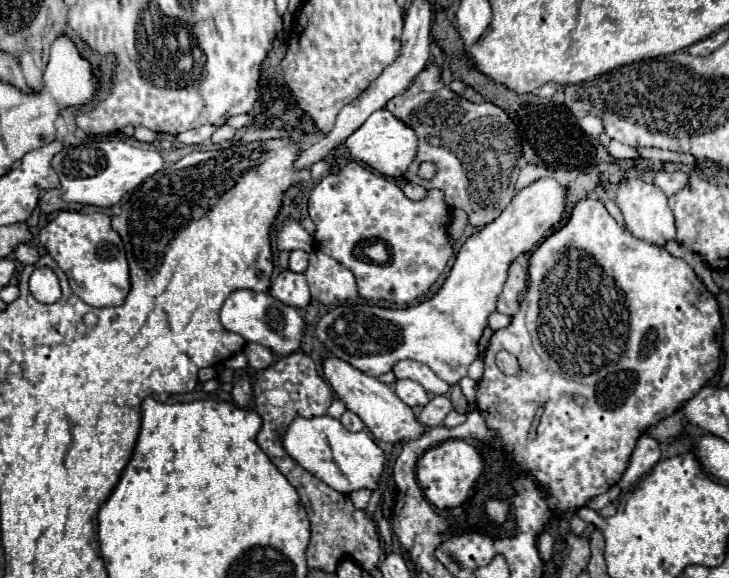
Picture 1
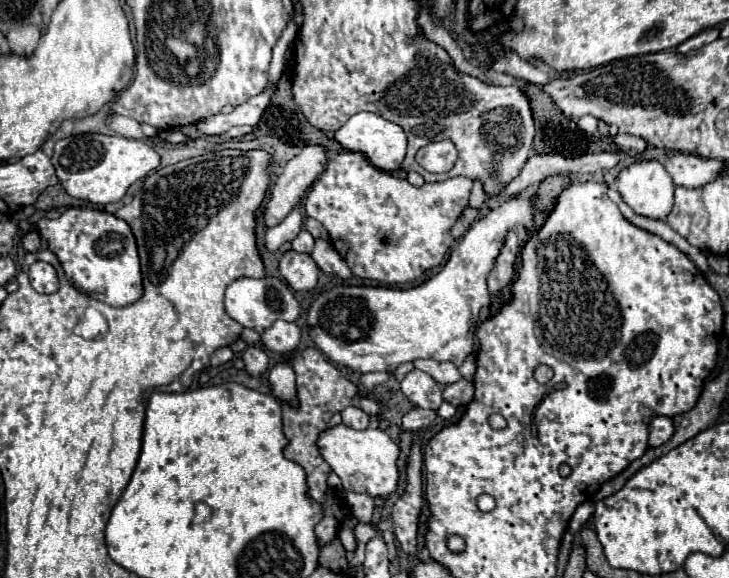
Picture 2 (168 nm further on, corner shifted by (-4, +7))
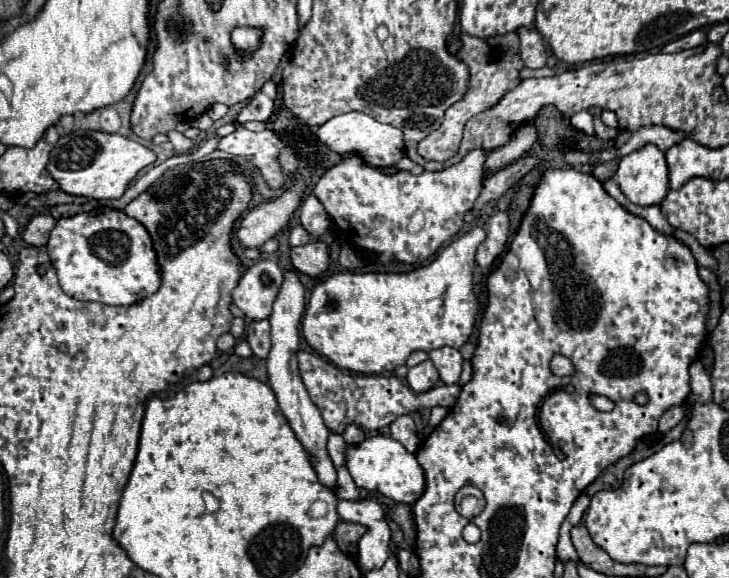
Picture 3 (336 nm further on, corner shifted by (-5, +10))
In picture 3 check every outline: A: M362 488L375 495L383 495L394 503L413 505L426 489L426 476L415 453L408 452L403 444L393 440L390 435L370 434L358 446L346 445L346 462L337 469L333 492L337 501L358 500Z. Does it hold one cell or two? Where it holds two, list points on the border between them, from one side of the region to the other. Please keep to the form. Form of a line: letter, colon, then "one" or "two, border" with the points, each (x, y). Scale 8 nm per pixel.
A: two, border (344, 465), (351, 477), (359, 489)

